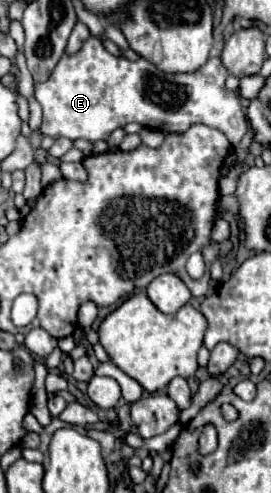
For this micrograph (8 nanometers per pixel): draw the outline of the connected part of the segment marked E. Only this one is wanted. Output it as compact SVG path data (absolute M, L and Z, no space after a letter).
M91 36L77 54L73 56L65 54L59 60L47 82L35 84L35 98L43 108L41 132L51 138L67 136L69 140L83 138L93 142L93 140L107 140L115 128L121 128L129 122L137 122L145 128L155 128L164 133L183 133L193 124L207 124L211 128L221 130L227 136L231 148L237 148L249 124L237 94L225 86L227 74L229 72L223 66L221 58L209 58L209 62L193 74L167 74L155 68L145 58L137 62L131 62L127 58L117 58L103 48L99 38Z

